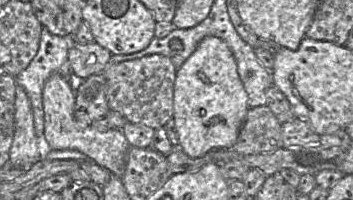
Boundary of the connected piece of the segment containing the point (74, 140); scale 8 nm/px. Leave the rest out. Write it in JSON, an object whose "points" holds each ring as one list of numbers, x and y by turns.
{"points":[[58,73,52,74,43,88,44,150,77,150,89,160,107,169,118,177,122,177,126,167,126,157,130,145,121,129,109,129,99,132,91,125,81,125,74,116,75,91,68,78]]}

